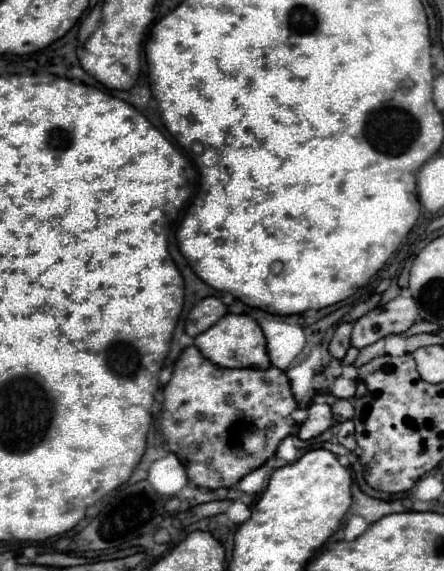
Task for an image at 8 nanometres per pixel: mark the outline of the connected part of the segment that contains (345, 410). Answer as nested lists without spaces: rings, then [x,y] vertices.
[[[336,400],[332,406],[332,414],[334,414],[334,422],[346,422],[354,416],[354,408],[350,400]]]

